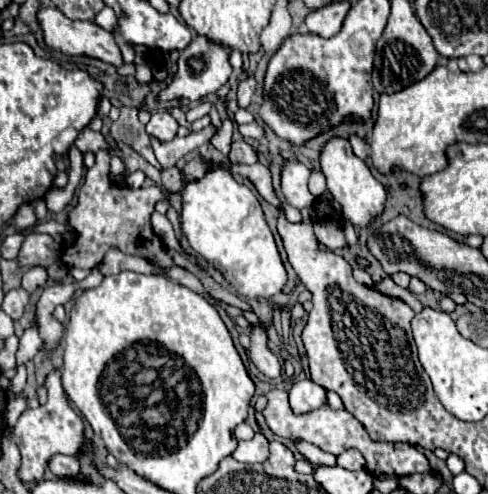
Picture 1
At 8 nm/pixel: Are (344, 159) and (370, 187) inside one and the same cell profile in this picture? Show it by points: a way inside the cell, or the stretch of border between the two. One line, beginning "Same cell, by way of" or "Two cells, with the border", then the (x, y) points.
Same cell, by way of (355, 187)

